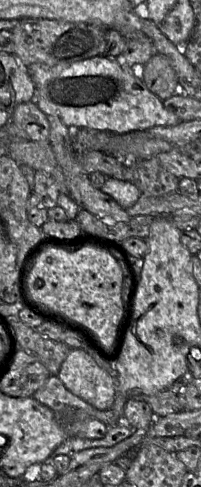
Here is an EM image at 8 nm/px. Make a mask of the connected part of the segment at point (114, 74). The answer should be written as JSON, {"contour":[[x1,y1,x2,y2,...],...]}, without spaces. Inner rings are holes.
{"contour":[[95,56,67,65,54,67,41,63,28,66,28,72,34,82,33,102,47,116,58,117,71,129,88,128,116,134,127,134,134,131,147,130,156,126,175,126,181,121,168,111,163,101,154,95,143,81,144,66,134,64,133,73,127,72,122,61,108,56]]}

